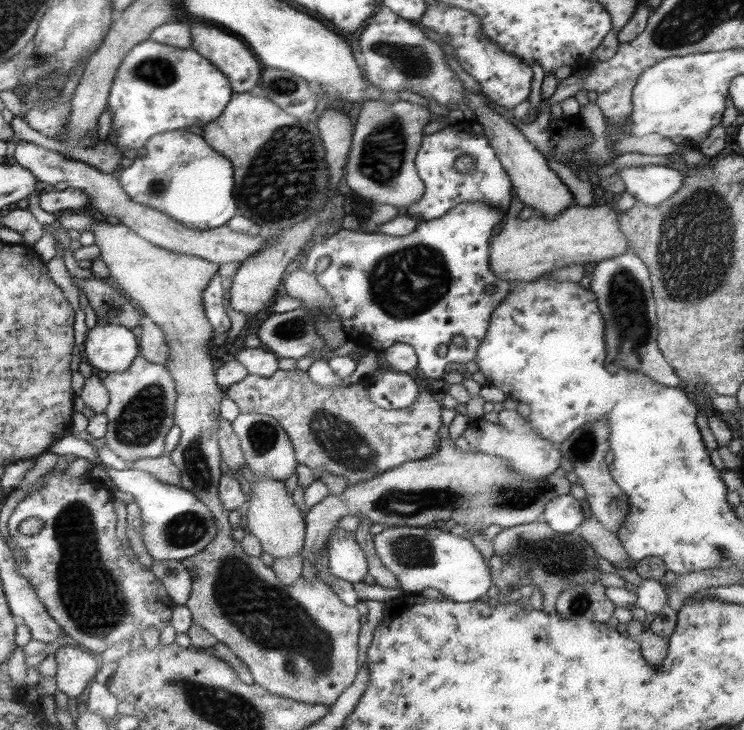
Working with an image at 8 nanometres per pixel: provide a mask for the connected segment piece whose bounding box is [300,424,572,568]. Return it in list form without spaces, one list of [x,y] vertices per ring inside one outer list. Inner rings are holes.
[[[447,425],[441,426],[441,437],[442,444],[439,444],[434,456],[401,464],[360,484],[344,486],[344,491],[340,491],[338,496],[330,493],[322,502],[310,507],[306,515],[309,526],[306,546],[300,554],[303,560],[310,560],[317,568],[317,556],[330,533],[338,527],[339,520],[348,514],[362,513],[373,524],[399,527],[426,527],[432,521],[452,518],[476,536],[490,524],[507,529],[538,521],[555,498],[571,492],[572,484],[559,470],[546,478],[526,480],[515,473],[505,458],[476,450],[461,451],[452,441]]]

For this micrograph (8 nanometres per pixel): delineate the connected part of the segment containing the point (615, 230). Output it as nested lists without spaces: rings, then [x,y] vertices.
[[[578,204],[561,212],[557,218],[545,220],[543,216],[533,214],[529,219],[506,218],[501,232],[493,236],[490,242],[491,269],[501,279],[513,283],[530,283],[545,276],[548,272],[558,270],[569,264],[584,265],[586,262],[600,262],[602,260],[622,256],[627,250],[628,239],[622,232],[620,211],[607,206],[583,207]]]

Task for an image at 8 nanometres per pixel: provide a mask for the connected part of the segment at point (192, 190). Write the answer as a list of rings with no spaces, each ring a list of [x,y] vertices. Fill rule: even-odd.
[[[178,130],[171,131],[168,133],[163,133],[162,135],[155,135],[153,139],[148,141],[148,144],[144,147],[146,150],[146,154],[141,158],[134,159],[132,162],[132,166],[122,170],[122,174],[120,174],[120,178],[118,181],[122,188],[125,189],[126,194],[138,204],[144,204],[148,208],[158,209],[160,212],[166,213],[170,218],[186,225],[188,228],[200,229],[200,230],[210,230],[214,228],[218,228],[226,225],[230,219],[233,218],[234,215],[238,214],[236,212],[236,200],[234,200],[234,191],[236,190],[236,177],[234,176],[234,168],[233,162],[229,160],[228,157],[225,157],[222,153],[219,153],[217,150],[210,148],[208,142],[205,141],[203,136],[197,136],[196,134],[192,134],[187,132],[187,130]]]

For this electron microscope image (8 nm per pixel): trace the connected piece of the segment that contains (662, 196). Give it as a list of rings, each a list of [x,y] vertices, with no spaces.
[[[638,166],[618,171],[618,178],[625,184],[630,196],[648,206],[656,206],[677,194],[684,178],[669,166]]]

